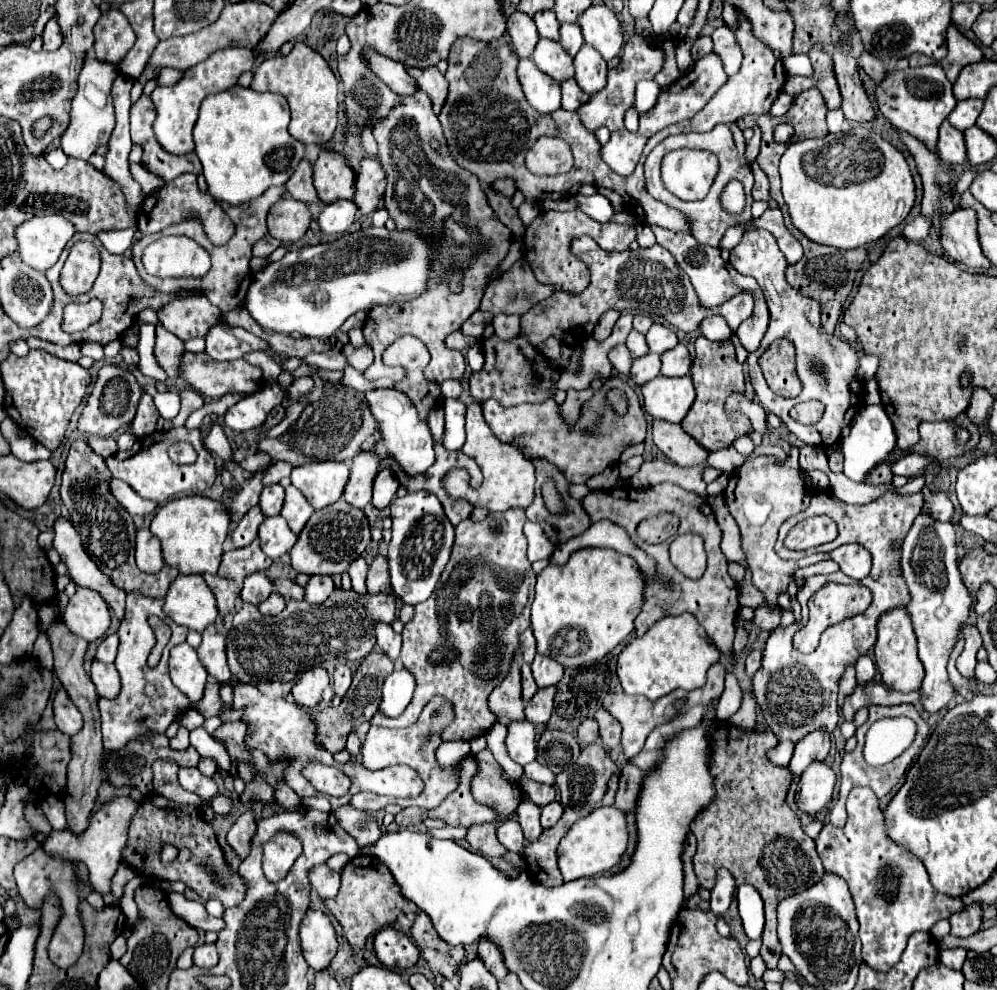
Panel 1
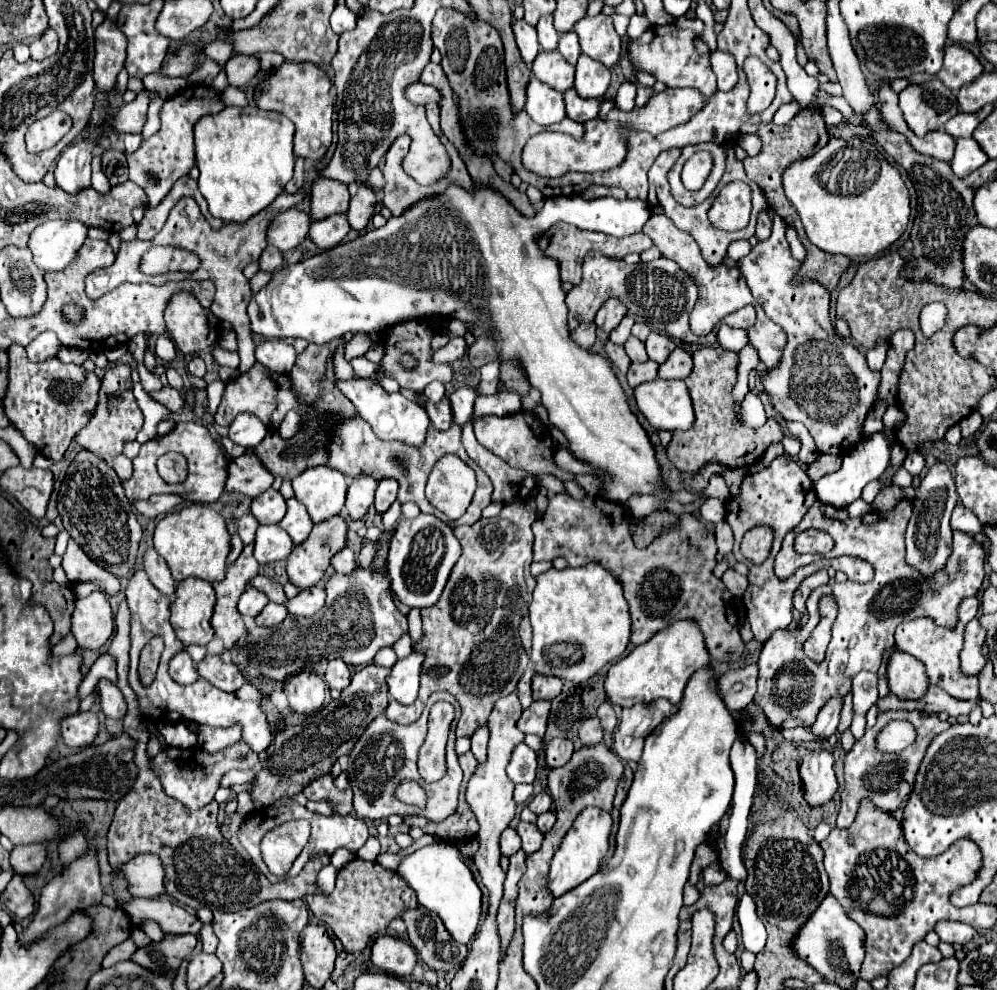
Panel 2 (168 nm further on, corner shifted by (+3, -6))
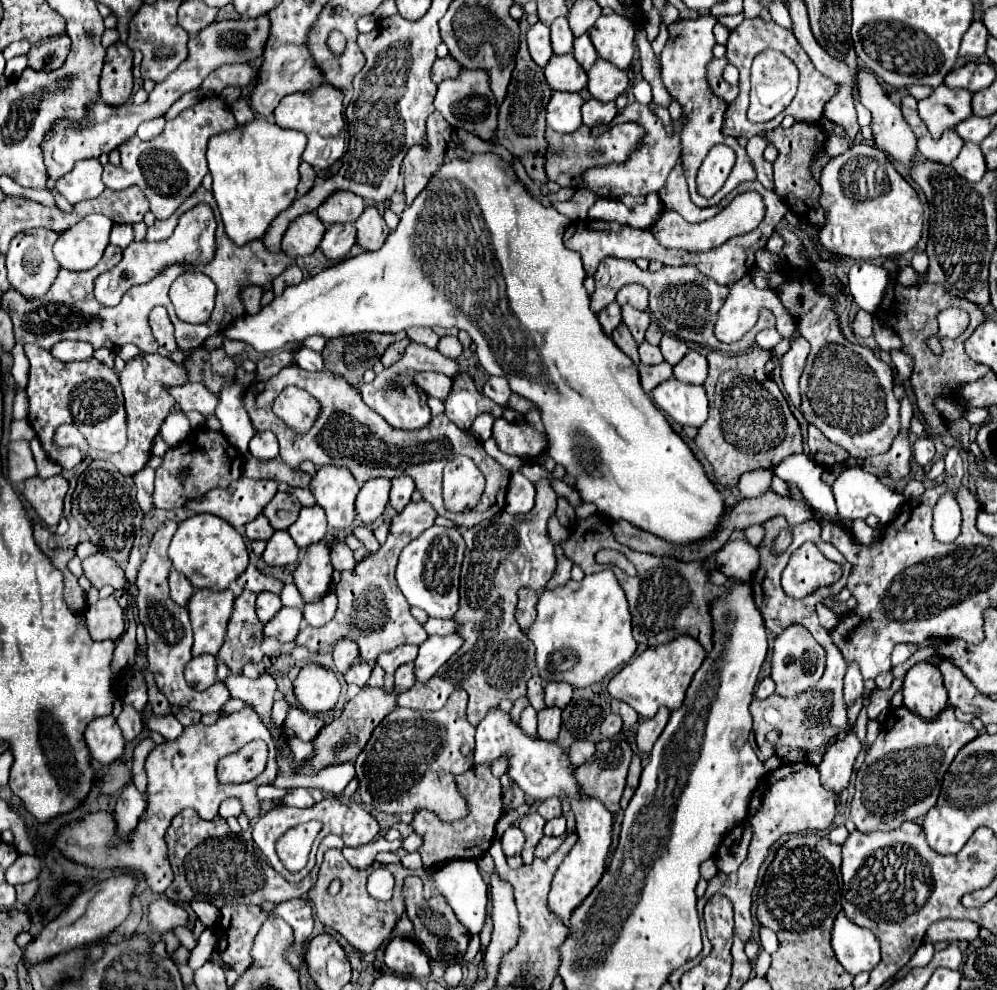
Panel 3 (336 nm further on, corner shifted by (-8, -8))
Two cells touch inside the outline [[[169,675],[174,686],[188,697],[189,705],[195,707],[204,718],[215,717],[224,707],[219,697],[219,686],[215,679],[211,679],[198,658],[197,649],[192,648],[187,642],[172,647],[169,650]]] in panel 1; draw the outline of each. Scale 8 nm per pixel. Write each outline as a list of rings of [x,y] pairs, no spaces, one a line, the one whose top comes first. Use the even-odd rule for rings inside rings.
[[[187,642],[169,650],[169,675],[174,686],[188,697],[189,705],[196,707],[204,697],[209,674],[198,658],[197,649]]]
[[[210,678],[207,680],[204,697],[199,700],[195,707],[204,718],[209,719],[211,716],[217,716],[219,711],[224,707],[224,704],[219,697],[219,686],[220,683],[215,679]]]

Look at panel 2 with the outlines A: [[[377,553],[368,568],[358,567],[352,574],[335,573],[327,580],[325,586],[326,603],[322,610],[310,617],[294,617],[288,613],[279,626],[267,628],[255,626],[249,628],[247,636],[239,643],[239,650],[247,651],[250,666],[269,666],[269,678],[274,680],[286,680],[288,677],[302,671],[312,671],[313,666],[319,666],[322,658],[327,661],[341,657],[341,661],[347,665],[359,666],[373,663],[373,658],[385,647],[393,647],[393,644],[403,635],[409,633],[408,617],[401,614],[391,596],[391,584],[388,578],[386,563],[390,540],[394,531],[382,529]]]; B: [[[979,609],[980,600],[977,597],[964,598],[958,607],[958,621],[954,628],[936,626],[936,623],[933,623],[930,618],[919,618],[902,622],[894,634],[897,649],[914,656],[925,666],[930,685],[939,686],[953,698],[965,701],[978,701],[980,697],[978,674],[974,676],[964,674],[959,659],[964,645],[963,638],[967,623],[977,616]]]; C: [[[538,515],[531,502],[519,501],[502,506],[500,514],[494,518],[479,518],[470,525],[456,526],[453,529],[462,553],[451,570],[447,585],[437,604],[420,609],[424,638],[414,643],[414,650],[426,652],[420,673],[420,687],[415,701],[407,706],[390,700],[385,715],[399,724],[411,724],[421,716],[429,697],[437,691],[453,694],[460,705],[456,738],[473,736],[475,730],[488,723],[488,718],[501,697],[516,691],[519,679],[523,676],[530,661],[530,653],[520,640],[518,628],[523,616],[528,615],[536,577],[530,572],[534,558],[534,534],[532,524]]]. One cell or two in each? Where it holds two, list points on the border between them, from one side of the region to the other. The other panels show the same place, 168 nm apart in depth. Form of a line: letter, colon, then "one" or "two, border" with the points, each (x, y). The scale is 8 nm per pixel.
A: one
B: one
C: one

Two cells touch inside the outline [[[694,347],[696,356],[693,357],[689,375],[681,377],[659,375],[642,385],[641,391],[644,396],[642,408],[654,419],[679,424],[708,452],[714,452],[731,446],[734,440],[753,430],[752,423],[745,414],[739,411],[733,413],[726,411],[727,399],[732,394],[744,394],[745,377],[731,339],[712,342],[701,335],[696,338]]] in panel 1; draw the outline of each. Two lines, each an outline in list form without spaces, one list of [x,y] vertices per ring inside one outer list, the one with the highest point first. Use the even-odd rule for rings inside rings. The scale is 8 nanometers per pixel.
[[[701,335],[696,338],[694,347],[696,348],[696,356],[693,357],[689,376],[692,377],[695,389],[695,400],[679,425],[708,452],[714,452],[731,446],[734,440],[753,430],[752,423],[745,414],[741,414],[739,411],[733,413],[726,411],[727,399],[732,394],[744,394],[745,377],[731,339],[723,342],[712,342]]]
[[[664,375],[646,382],[641,387],[643,410],[654,419],[681,424],[695,400],[692,377],[667,377]]]

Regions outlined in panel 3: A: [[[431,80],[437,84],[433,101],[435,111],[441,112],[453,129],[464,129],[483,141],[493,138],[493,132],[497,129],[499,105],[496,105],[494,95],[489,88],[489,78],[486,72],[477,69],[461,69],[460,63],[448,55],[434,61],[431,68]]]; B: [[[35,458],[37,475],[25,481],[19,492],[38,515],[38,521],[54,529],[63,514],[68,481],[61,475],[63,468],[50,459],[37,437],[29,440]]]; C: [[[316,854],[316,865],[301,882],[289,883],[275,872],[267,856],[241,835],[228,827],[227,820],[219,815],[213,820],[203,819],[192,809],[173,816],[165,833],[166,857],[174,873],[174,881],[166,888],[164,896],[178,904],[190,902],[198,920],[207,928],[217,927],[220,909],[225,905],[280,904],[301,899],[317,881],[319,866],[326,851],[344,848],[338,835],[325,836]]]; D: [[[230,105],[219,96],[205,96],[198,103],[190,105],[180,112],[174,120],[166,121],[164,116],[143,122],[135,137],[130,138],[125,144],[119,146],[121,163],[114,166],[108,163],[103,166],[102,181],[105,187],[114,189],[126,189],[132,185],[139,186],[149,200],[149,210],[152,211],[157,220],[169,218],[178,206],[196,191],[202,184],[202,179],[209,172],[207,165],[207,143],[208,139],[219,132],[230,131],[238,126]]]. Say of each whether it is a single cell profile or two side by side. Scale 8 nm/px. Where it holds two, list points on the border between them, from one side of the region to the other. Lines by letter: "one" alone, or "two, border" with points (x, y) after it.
A: two, border (461, 69), (455, 78), (444, 79), (437, 85)
B: two, border (37, 474), (39, 477), (46, 479), (54, 474), (60, 475)
C: two, border (191, 903), (194, 900), (207, 900), (219, 909)
D: two, border (166, 121), (162, 131), (155, 137), (146, 141), (136, 137)

